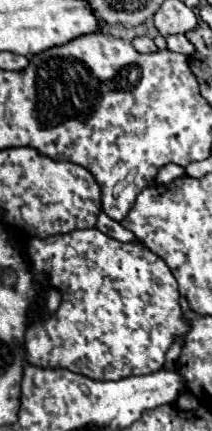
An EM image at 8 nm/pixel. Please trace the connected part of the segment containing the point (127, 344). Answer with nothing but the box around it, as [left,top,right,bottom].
[25,229,189,381]

